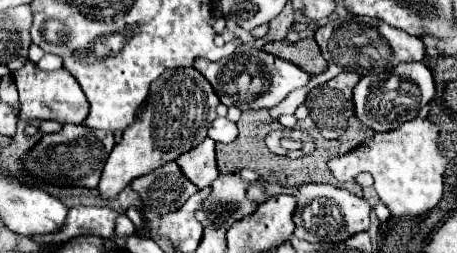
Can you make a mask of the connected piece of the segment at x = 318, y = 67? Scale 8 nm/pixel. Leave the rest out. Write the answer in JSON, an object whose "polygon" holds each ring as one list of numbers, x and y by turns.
{"polygon":[[313,37,299,39,297,43,291,43,291,41,287,41,287,39,281,39,281,41,267,43,263,49,265,49,267,53,275,55,275,57,287,59,287,61,303,67,303,69,309,71,311,75,319,75,319,73,327,71,327,61,323,59,321,49,319,49,319,45,315,43]]}

